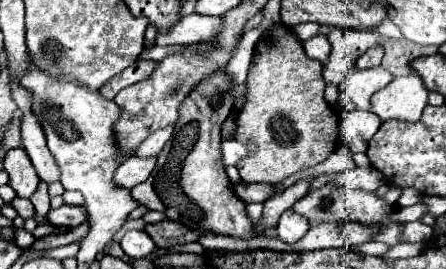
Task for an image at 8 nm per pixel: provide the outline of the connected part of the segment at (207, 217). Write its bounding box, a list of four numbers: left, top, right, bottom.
[131,72,253,238]

